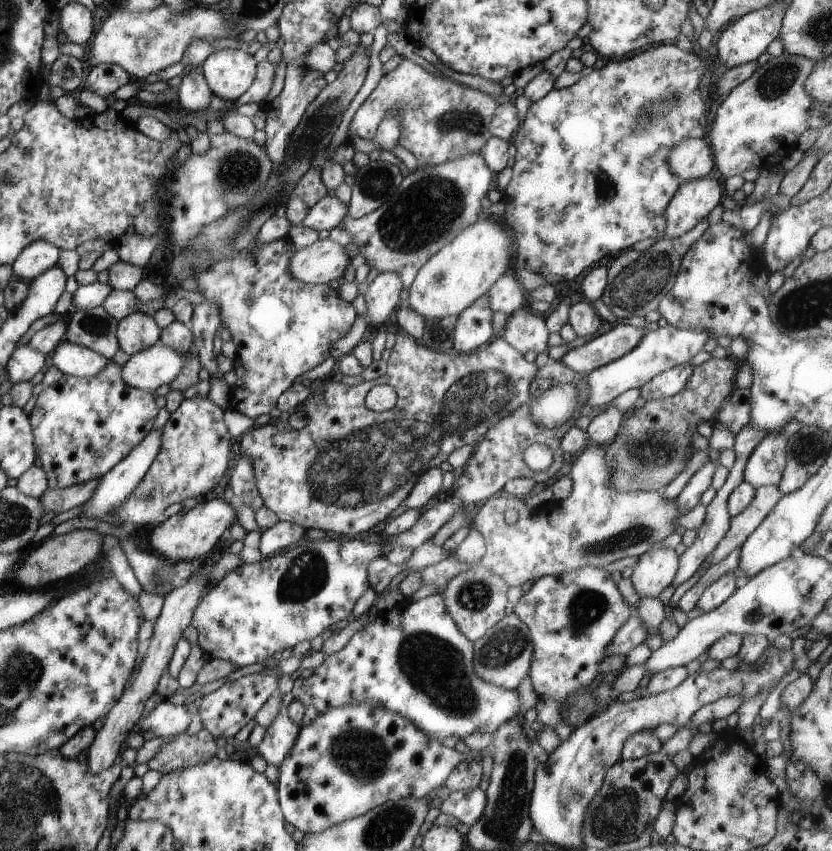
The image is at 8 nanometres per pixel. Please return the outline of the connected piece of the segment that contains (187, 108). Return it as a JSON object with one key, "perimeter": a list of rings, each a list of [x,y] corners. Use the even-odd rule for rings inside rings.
{"perimeter":[[[197,68],[185,69],[185,74],[176,88],[177,102],[185,112],[206,113],[212,92],[204,76]]]}

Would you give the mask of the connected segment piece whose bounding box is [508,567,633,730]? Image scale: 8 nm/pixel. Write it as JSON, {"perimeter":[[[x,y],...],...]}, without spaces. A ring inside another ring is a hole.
{"perimeter":[[[583,567],[556,575],[543,575],[535,580],[516,604],[509,604],[509,612],[515,613],[518,619],[528,628],[534,647],[529,661],[528,676],[536,693],[537,700],[544,694],[556,702],[561,720],[572,730],[581,726],[593,712],[607,704],[612,698],[610,683],[599,683],[591,692],[588,688],[598,676],[599,663],[604,658],[604,650],[613,638],[616,630],[633,614],[627,603],[603,568]],[[570,693],[576,695],[570,700]]]}

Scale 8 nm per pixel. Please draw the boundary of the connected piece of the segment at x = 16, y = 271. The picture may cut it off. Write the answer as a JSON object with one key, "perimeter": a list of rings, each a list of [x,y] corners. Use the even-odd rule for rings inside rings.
{"perimeter":[[[33,241],[20,252],[15,262],[11,263],[14,278],[28,282],[42,272],[55,266],[60,250],[45,241]]]}

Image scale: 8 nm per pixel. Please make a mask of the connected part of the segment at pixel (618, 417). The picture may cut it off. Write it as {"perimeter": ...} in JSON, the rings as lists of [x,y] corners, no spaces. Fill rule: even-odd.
{"perimeter":[[[607,405],[594,416],[588,424],[585,432],[590,444],[609,444],[621,426],[623,414],[616,406]]]}

